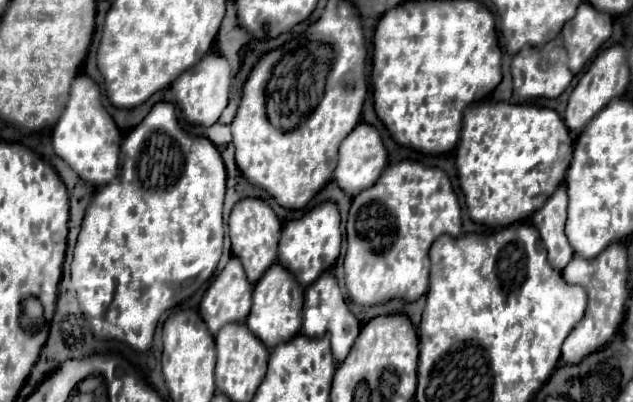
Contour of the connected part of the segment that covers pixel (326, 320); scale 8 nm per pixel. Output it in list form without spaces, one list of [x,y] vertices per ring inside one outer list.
[[[325,271],[315,283],[311,283],[311,287],[305,289],[305,305],[303,305],[303,333],[311,335],[311,337],[319,337],[329,333],[331,335],[331,349],[335,355],[335,361],[341,363],[349,349],[353,347],[355,337],[359,335],[361,323],[359,319],[349,311],[345,297],[341,293],[341,287],[337,283],[337,277],[333,275],[333,271]]]

